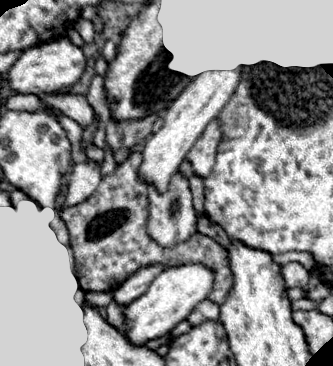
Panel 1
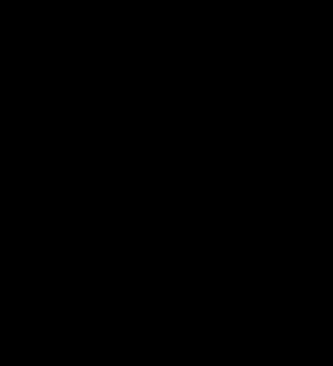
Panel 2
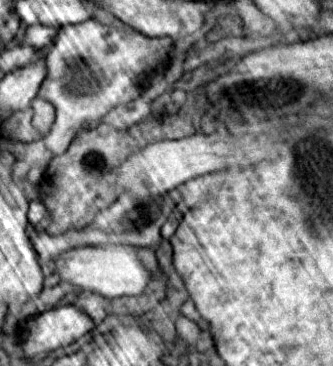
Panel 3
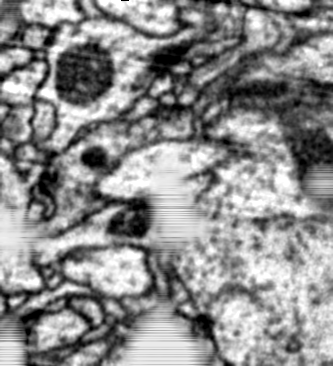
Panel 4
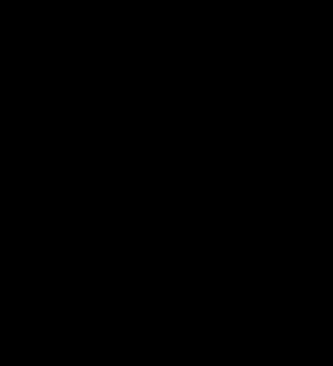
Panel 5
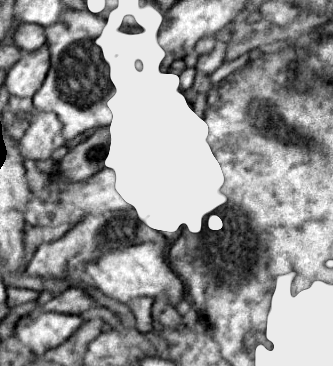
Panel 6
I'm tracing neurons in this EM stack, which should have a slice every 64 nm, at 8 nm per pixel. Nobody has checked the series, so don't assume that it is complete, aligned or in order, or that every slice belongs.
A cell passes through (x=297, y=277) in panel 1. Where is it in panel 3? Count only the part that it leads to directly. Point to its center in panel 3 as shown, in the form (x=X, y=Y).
(x=186, y=329)

